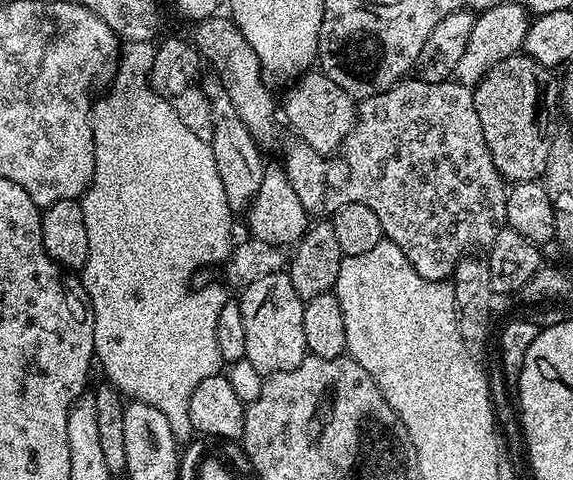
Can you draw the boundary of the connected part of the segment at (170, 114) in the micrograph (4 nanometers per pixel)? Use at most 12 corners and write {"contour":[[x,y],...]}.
{"contour":[[121,51],[82,195],[94,357],[196,431],[232,211],[208,142]]}

